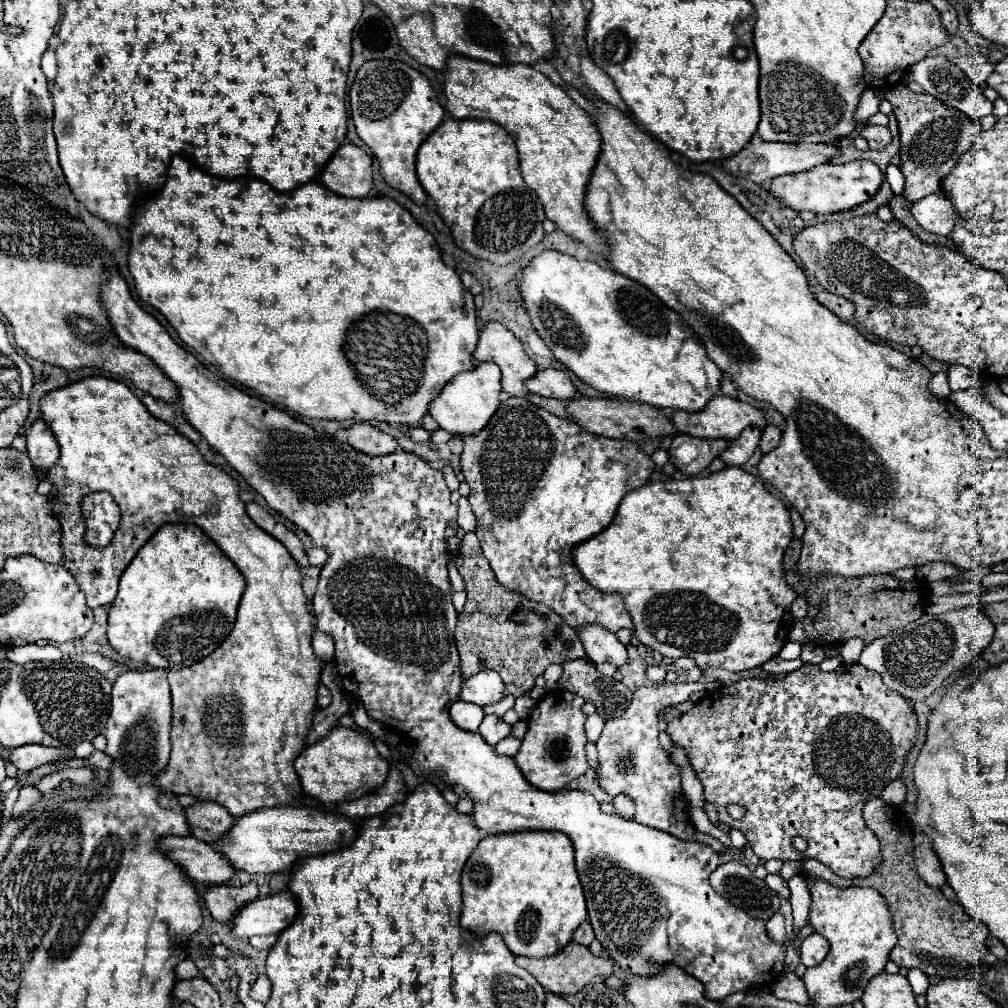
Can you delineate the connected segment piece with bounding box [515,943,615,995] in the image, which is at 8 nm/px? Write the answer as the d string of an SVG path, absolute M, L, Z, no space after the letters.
M569 943L563 951L559 951L553 957L543 957L543 959L531 959L531 957L515 957L517 965L527 969L541 985L545 991L551 991L555 995L573 995L579 993L593 977L611 977L613 975L613 961L609 957L595 957L591 951L583 945Z

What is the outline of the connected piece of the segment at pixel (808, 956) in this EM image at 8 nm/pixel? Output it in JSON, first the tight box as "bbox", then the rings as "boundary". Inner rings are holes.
{"bbox":[801,933,829,967],"boundary":[[[819,933],[805,937],[801,943],[801,963],[805,967],[819,965],[827,957],[827,953],[829,953],[829,941]]]}

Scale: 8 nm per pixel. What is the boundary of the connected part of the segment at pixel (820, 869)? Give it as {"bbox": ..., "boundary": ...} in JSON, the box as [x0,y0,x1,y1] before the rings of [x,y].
{"bbox":[803,859,851,887],"boundary":[[[805,859],[805,861],[803,861],[803,873],[811,875],[811,877],[825,879],[827,883],[837,885],[837,887],[849,887],[849,885],[851,885],[851,879],[841,879],[841,877],[837,877],[827,865],[823,865],[823,863],[815,861],[815,859]]]}

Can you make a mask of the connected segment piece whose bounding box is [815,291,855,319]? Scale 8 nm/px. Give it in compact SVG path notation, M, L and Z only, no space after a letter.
M817 291L815 297L817 297L817 301L821 305L825 305L827 309L831 309L841 319L851 319L853 313L855 313L855 305L849 299L841 297L841 295L833 295L829 291Z

